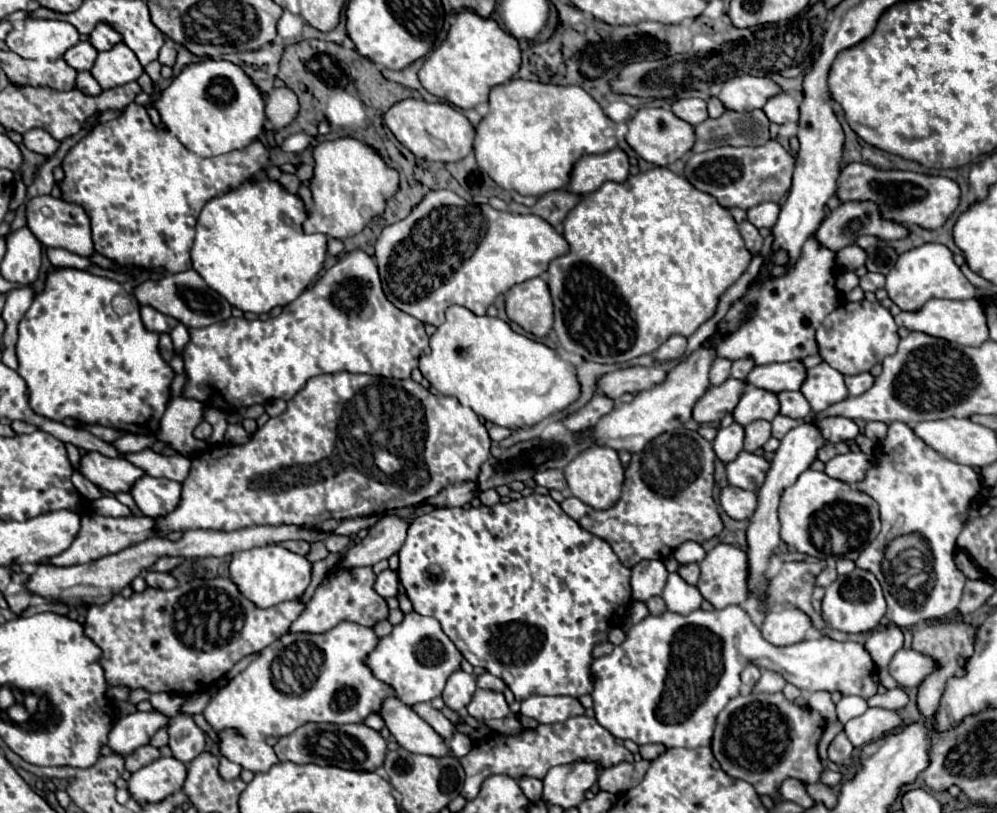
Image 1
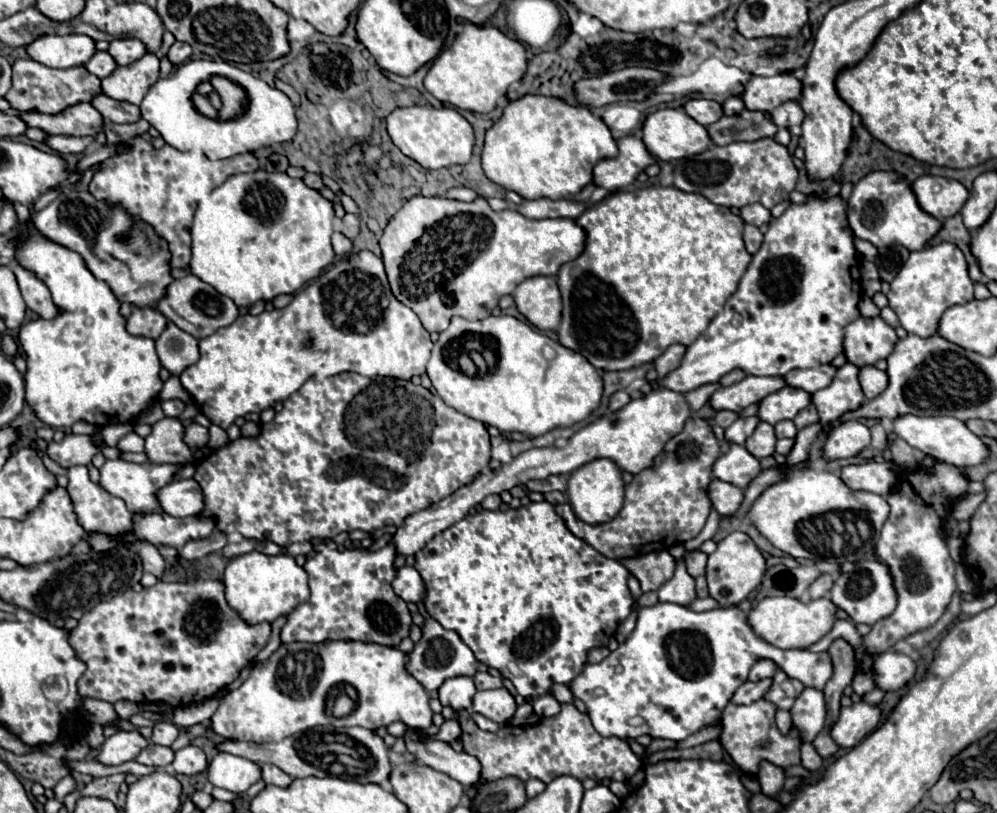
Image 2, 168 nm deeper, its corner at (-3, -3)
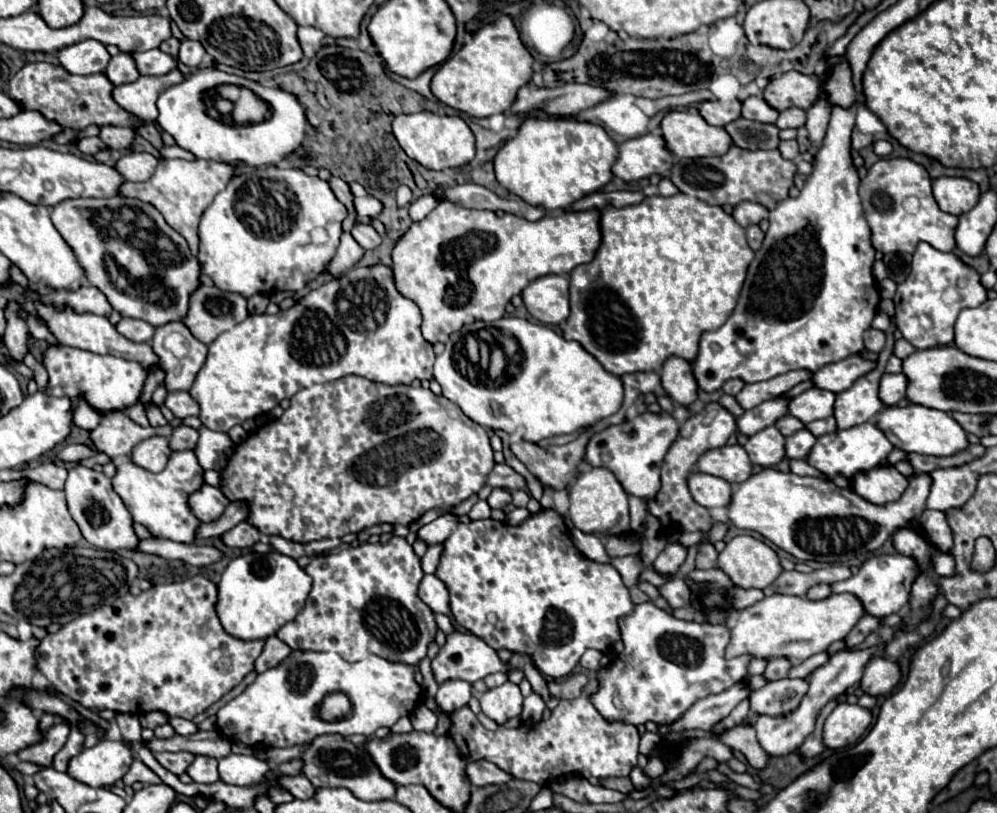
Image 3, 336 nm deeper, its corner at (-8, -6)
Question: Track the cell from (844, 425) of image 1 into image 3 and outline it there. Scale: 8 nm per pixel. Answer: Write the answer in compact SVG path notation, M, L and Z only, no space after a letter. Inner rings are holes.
M861 423L861 425L849 427L849 429L839 429L829 435L821 435L817 439L813 451L807 455L807 463L825 475L831 475L831 477L843 475L843 477L851 479L853 475L857 475L861 471L869 471L873 467L885 465L891 451L893 451L893 445L879 427L875 427L873 423Z

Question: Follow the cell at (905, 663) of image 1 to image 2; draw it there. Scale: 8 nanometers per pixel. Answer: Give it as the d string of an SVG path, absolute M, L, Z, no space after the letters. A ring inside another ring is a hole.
M882 652L874 662L874 678L882 690L900 690L916 676L916 662L900 652Z

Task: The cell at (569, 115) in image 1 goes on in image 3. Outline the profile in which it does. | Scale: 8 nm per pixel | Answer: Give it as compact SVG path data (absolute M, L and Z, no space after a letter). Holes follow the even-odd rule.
M529 117L519 127L519 133L505 141L495 155L497 181L513 195L529 205L547 211L567 209L571 203L599 191L611 179L611 167L617 159L617 147L601 125L555 119L555 117Z

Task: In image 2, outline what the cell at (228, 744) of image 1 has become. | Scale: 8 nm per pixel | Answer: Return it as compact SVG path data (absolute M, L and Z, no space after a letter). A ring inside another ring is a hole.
M260 764L260 768L262 768L262 780L266 784L274 784L274 786L284 788L284 786L288 786L292 782L292 778L286 772L282 772L280 768L276 768L274 764Z

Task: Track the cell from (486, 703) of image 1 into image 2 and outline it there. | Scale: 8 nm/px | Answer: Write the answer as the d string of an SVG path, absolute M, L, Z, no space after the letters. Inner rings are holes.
M506 688L484 690L476 692L472 710L494 722L506 722L516 712L516 702Z

